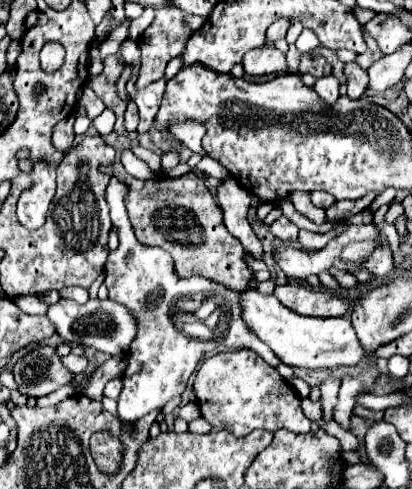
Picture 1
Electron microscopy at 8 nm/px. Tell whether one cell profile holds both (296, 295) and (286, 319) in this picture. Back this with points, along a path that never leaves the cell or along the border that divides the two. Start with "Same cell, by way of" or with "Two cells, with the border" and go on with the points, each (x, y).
Two cells, with the border (273, 295), (277, 297), (281, 304), (303, 316), (328, 318), (349, 315)

